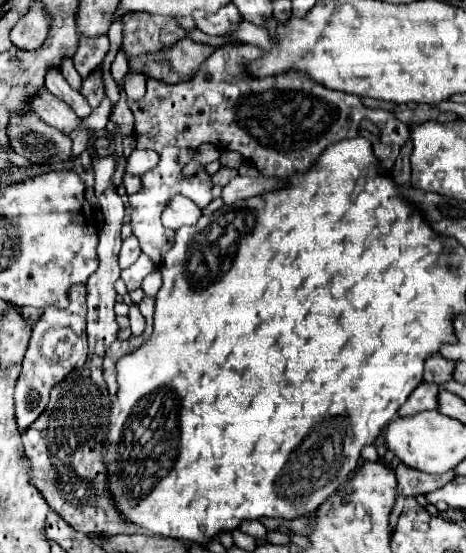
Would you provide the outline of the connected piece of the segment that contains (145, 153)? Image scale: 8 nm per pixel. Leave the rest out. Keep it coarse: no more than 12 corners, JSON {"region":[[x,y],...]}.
{"region":[[135,149],[125,163],[125,173],[143,175],[159,161],[151,149]]}

